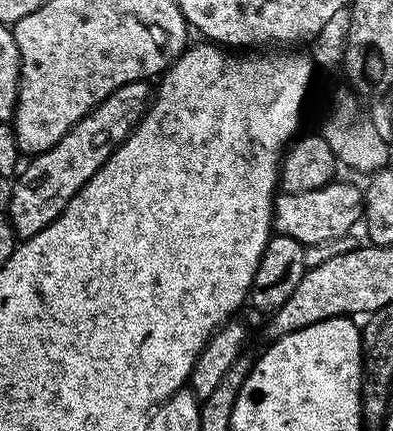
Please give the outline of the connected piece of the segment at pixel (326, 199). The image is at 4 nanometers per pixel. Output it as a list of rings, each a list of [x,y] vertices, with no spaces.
[[[328,182],[323,188],[311,192],[278,193],[273,199],[273,228],[291,240],[299,240],[306,248],[321,246],[341,238],[363,218],[362,187],[353,182]]]

